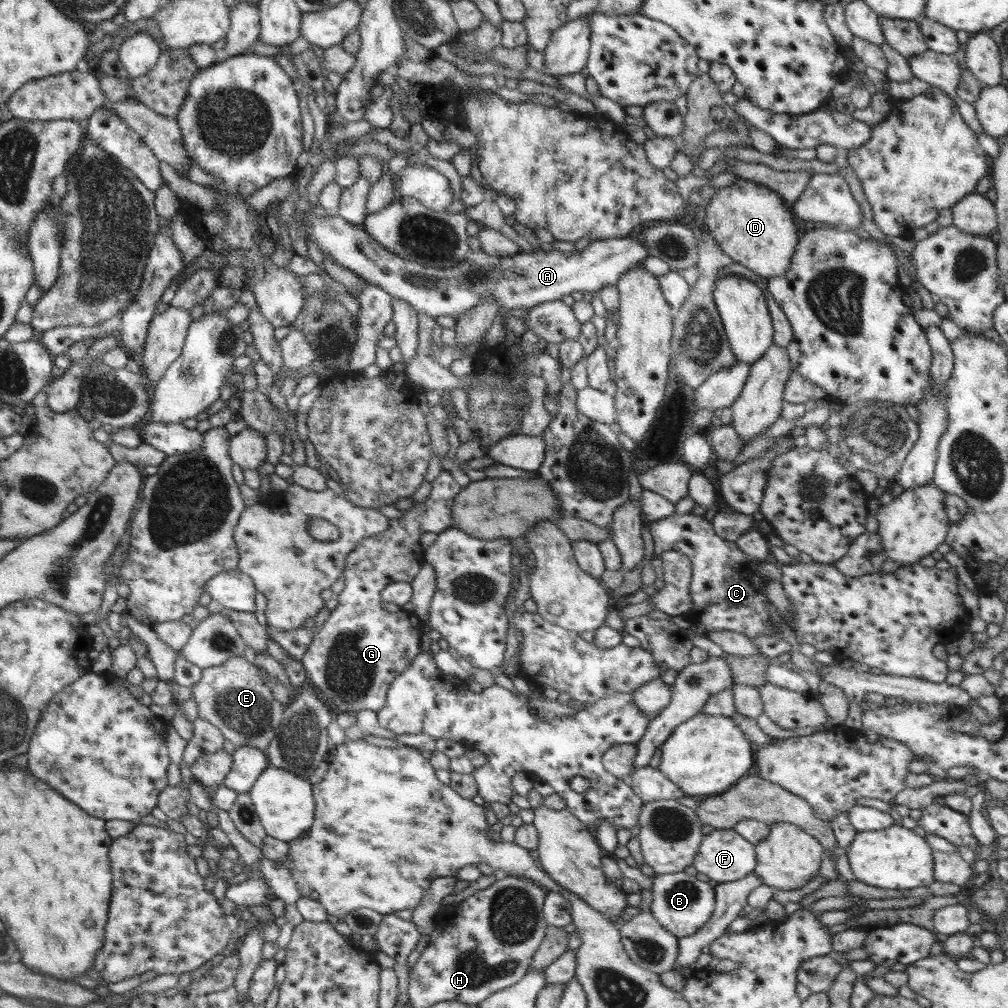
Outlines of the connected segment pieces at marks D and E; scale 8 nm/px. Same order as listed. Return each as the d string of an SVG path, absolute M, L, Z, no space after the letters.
M738 179L730 186L719 188L705 205L706 229L730 258L768 280L785 274L799 239L789 205L776 192L766 185L748 179Z
M244 655L233 656L220 666L204 668L202 678L190 688L198 706L198 718L214 725L235 747L250 745L265 753L285 710L264 684L265 673L263 668L247 661Z

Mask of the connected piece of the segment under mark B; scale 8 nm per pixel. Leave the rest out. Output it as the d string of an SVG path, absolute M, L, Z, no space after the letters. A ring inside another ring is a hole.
M682 872L656 875L652 878L651 913L654 918L676 938L698 932L713 915L715 890L708 882Z

